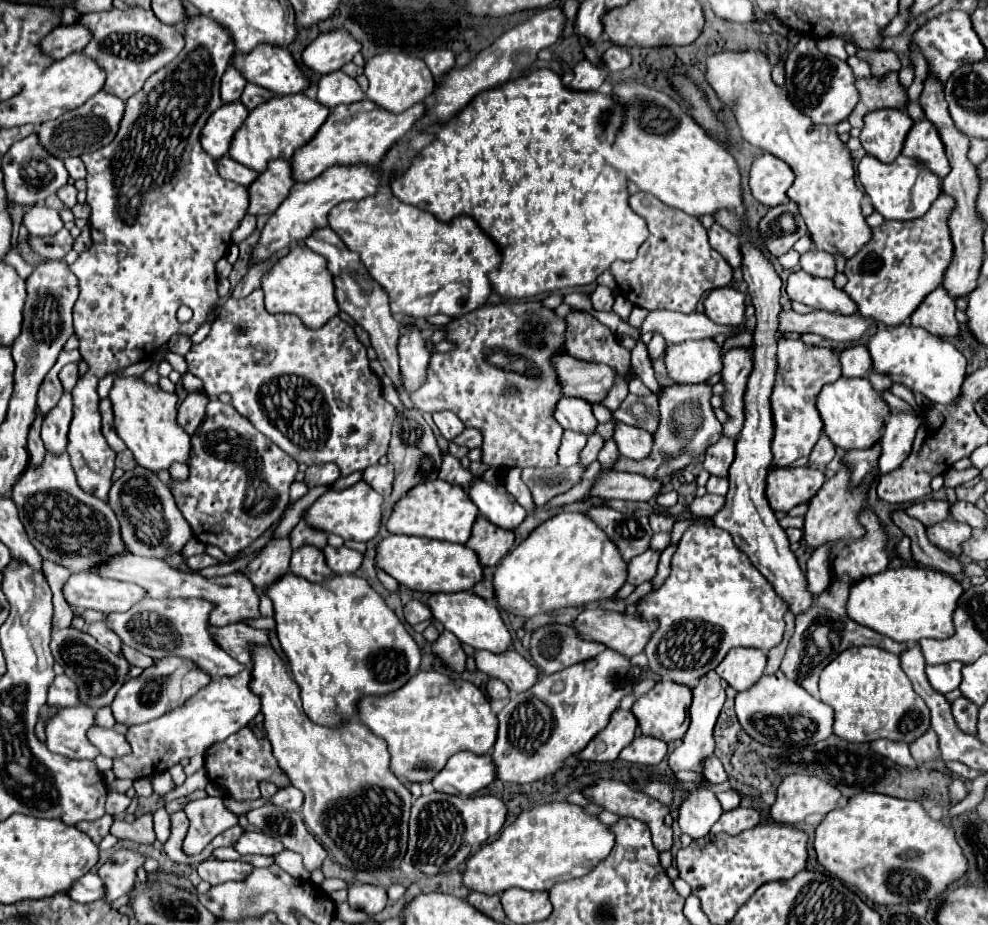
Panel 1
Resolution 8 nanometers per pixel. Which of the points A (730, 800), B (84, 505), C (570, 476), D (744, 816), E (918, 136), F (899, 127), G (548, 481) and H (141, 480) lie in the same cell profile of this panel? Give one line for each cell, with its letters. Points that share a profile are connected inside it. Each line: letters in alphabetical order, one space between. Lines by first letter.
A
B
C G
D
E
F
H

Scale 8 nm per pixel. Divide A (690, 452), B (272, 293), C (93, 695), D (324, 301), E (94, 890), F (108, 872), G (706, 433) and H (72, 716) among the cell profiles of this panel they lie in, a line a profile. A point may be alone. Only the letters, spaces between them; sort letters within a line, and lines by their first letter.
A G
B D
C
E
F
H

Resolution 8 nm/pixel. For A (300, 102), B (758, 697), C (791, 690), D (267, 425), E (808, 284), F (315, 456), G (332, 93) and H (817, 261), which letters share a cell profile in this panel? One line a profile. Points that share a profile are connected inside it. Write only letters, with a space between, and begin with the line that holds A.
A
B C
D F
E
G
H

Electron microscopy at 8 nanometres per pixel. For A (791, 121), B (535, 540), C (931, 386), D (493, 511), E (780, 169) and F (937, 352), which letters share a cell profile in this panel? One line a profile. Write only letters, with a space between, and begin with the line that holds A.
A
B
C F
D
E

